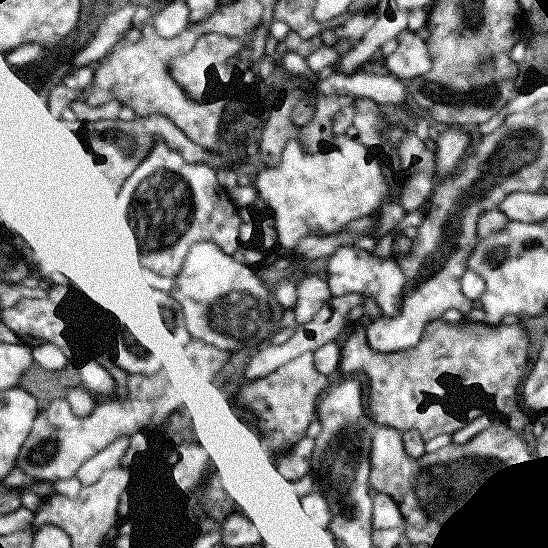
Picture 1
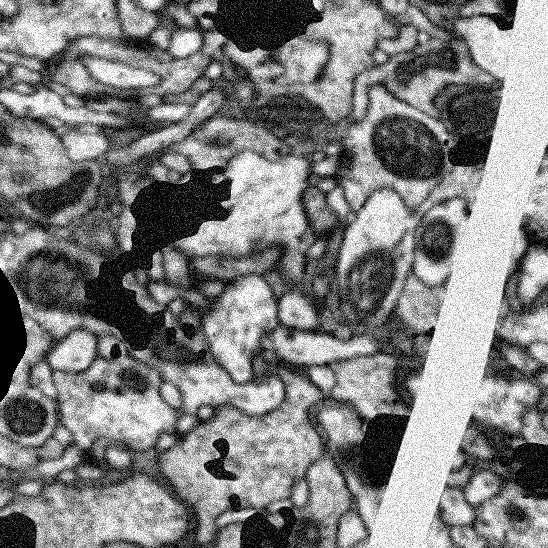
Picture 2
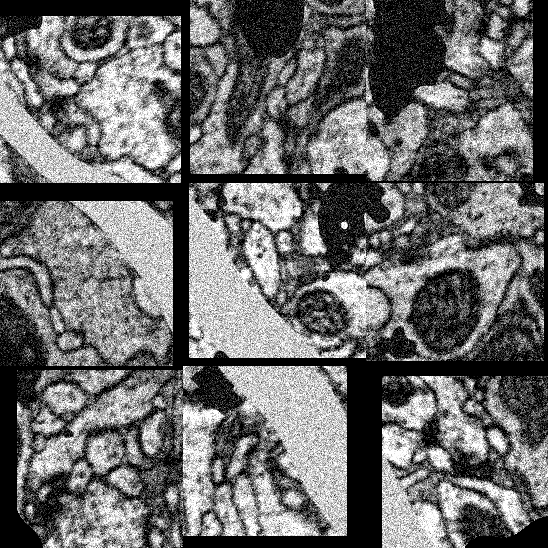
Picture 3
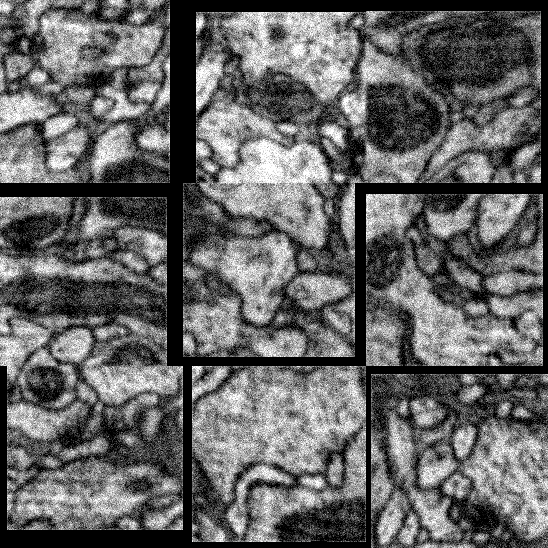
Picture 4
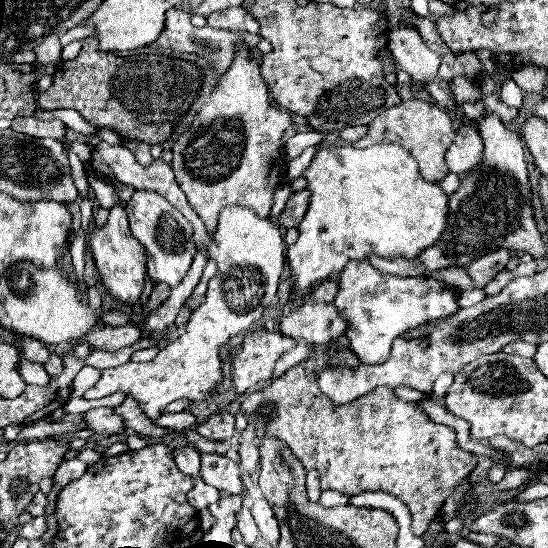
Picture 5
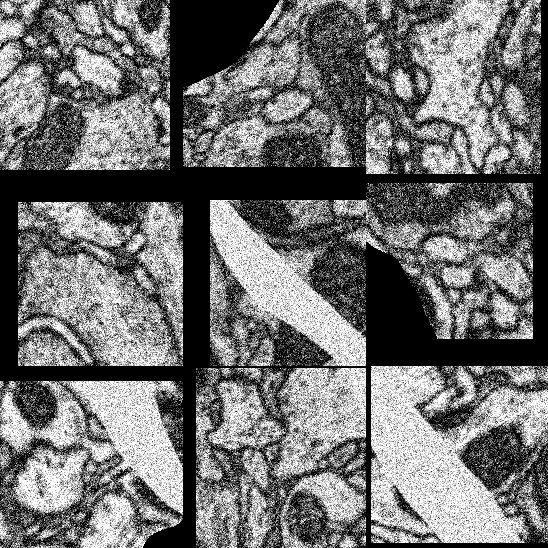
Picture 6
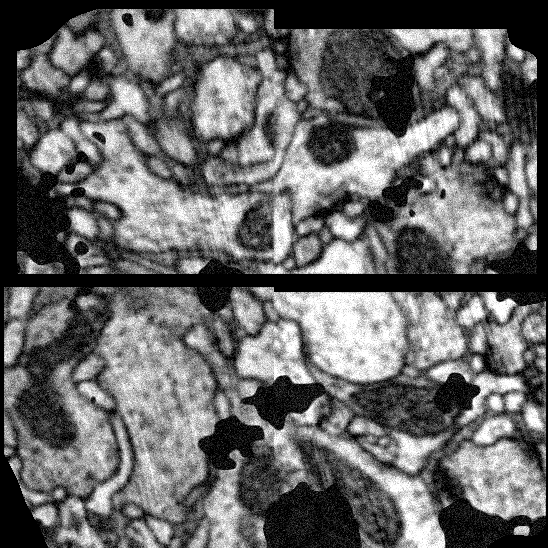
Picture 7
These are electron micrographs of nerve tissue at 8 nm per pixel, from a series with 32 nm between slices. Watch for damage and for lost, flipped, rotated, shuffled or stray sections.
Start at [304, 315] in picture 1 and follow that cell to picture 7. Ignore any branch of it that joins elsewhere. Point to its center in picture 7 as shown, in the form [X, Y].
[271, 311]

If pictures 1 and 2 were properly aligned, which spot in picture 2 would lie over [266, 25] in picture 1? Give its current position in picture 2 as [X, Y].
[225, 63]

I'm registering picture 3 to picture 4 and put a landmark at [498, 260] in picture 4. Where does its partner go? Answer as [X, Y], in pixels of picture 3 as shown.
[262, 479]

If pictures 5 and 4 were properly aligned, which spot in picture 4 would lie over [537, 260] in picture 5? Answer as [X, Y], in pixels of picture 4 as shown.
[80, 248]

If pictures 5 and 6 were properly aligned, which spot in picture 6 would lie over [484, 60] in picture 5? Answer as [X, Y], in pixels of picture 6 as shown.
[54, 6]

